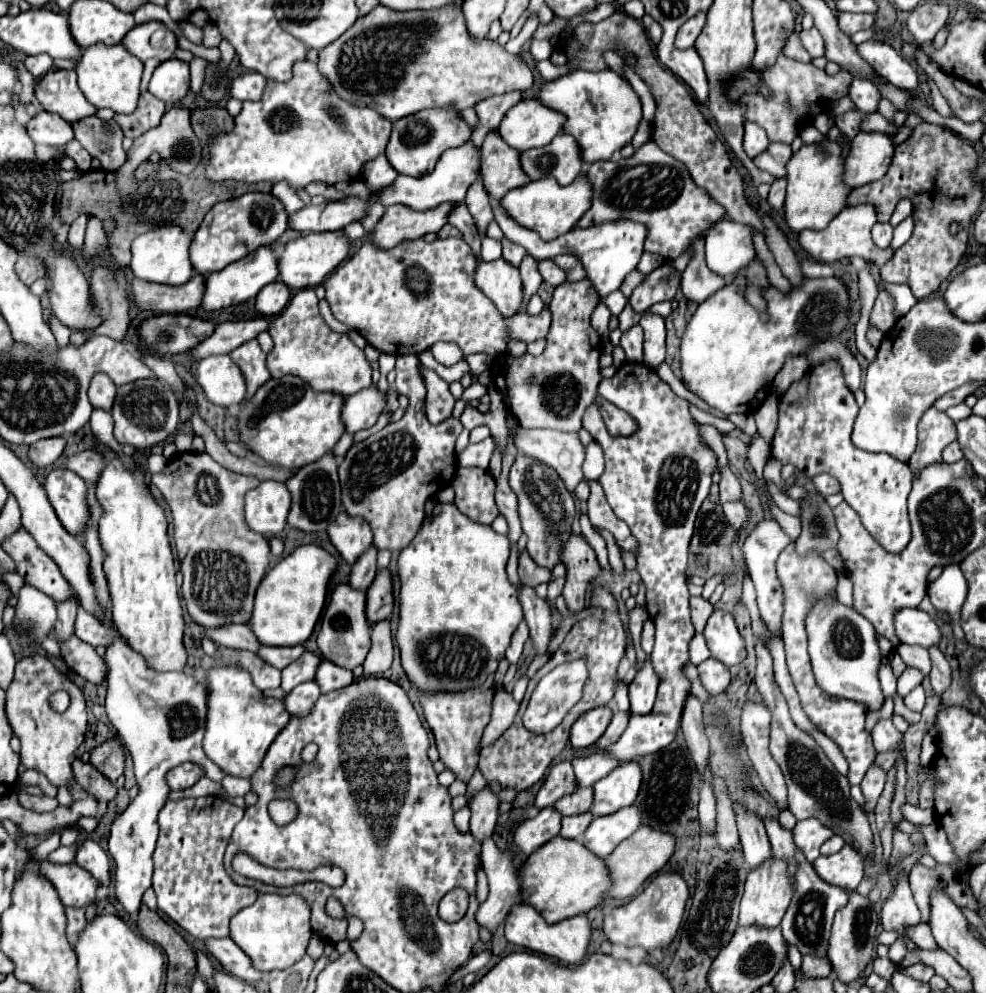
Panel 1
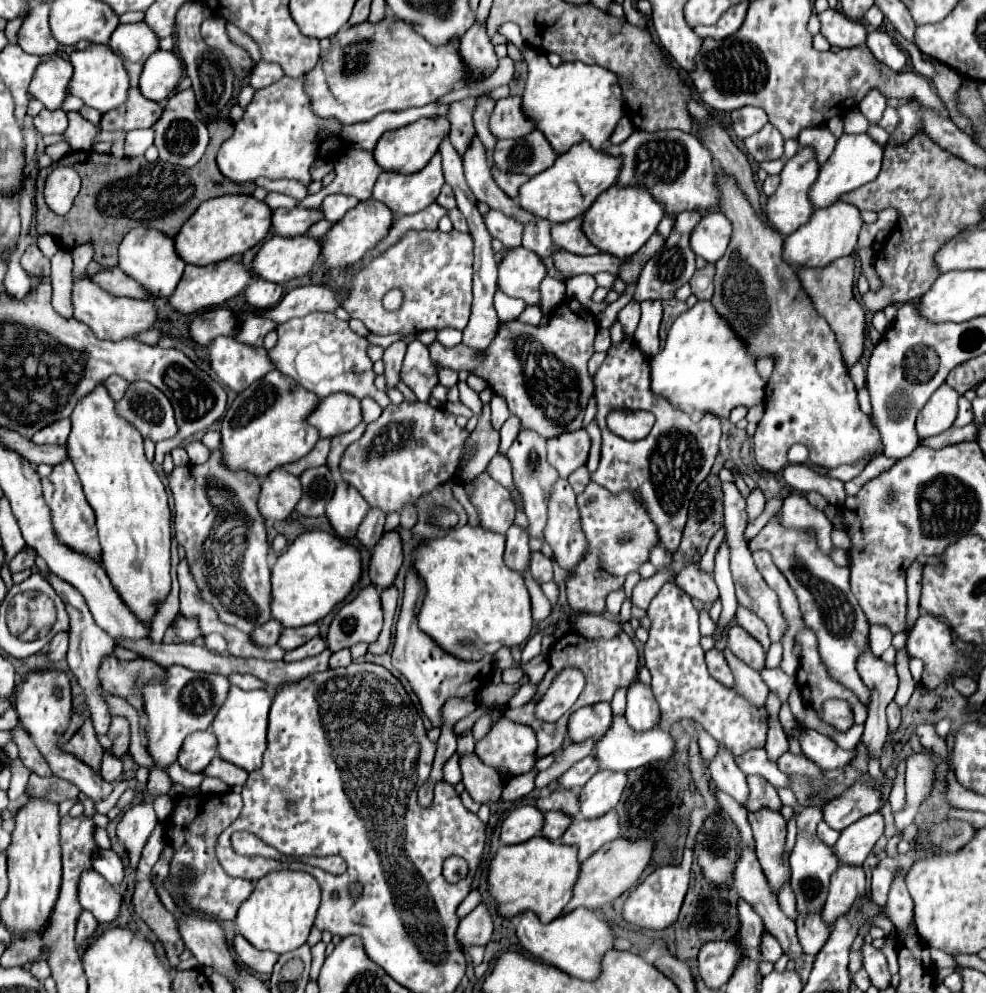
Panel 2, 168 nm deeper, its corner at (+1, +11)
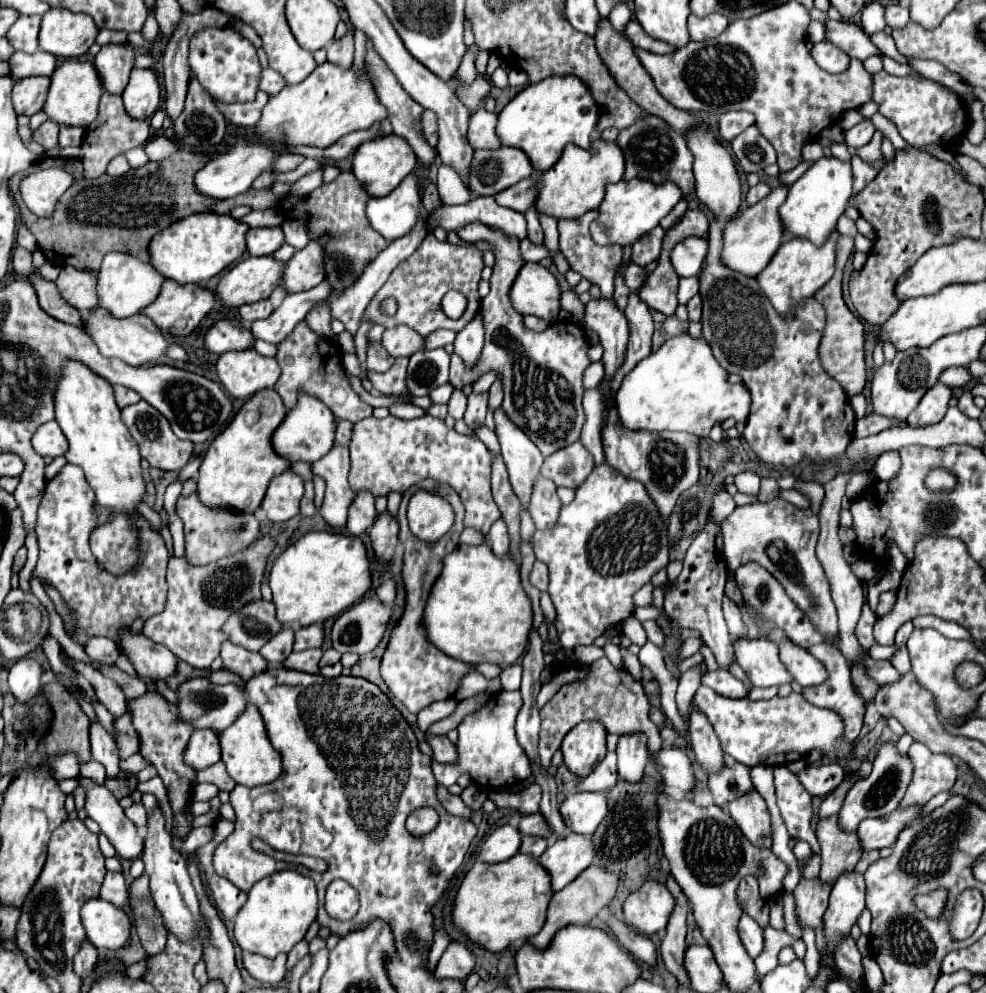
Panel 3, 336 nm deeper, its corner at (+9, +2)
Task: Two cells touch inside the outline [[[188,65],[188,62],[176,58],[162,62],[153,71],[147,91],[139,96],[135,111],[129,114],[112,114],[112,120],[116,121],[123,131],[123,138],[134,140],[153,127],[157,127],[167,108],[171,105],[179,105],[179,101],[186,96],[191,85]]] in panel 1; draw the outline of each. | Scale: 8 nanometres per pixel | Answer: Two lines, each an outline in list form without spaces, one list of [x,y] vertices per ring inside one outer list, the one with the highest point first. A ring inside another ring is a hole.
[[[173,58],[162,62],[153,71],[147,90],[167,106],[179,105],[190,89],[189,63]]]
[[[147,90],[139,96],[133,113],[112,114],[112,120],[122,129],[123,138],[134,140],[153,127],[157,127],[167,108],[167,103],[151,95]]]

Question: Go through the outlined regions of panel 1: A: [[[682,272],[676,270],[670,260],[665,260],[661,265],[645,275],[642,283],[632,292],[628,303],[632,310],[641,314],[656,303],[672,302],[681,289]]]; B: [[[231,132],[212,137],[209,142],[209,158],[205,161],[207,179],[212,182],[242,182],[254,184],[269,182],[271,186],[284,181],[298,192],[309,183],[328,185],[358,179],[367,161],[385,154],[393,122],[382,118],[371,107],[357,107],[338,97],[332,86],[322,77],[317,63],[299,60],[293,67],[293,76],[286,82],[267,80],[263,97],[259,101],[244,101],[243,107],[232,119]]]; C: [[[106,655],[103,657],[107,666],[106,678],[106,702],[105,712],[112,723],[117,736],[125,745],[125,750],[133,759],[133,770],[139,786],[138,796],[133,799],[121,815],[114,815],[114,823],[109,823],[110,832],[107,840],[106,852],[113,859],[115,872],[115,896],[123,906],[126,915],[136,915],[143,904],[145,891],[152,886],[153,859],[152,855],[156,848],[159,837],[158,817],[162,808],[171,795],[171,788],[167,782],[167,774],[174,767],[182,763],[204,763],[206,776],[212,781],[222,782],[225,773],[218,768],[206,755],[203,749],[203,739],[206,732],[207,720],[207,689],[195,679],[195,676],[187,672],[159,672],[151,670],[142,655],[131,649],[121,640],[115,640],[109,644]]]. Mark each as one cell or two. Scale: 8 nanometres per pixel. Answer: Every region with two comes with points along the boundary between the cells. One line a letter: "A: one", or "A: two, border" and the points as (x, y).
A: one
B: one
C: one

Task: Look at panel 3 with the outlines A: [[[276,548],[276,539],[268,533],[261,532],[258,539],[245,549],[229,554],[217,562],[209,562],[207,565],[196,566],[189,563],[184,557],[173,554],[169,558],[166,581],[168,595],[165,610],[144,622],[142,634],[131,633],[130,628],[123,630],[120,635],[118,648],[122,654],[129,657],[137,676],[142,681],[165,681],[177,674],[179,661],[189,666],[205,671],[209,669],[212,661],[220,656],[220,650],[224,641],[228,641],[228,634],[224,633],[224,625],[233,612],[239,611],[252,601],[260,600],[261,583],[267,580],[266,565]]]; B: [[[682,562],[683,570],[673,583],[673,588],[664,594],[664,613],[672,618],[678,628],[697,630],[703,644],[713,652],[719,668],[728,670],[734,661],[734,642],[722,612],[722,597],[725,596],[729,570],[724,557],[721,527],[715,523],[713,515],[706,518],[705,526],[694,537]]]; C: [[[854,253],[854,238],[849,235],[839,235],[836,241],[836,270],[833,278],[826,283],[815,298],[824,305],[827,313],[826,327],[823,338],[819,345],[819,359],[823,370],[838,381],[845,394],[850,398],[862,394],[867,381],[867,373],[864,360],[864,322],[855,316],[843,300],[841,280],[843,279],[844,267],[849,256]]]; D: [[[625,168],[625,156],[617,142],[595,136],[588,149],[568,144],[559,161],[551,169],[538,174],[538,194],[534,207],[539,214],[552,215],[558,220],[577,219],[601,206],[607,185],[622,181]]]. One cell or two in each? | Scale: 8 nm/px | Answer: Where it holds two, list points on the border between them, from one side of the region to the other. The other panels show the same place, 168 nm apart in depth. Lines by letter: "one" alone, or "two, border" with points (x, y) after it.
A: two, border (141, 634), (164, 645), (180, 660)
B: one
C: one
D: one

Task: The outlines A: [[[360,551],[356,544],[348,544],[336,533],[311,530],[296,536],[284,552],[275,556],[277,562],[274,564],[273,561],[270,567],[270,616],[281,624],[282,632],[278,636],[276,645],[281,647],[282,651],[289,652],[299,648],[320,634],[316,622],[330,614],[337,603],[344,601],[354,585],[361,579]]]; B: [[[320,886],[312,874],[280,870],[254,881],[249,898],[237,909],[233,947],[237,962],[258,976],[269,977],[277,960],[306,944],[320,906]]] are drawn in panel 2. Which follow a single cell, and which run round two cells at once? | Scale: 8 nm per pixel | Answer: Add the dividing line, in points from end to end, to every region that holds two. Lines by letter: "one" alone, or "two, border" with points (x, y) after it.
A: two, border (316, 623), (299, 626), (282, 629)
B: two, border (237, 933), (240, 933), (258, 949), (274, 951), (282, 956)

